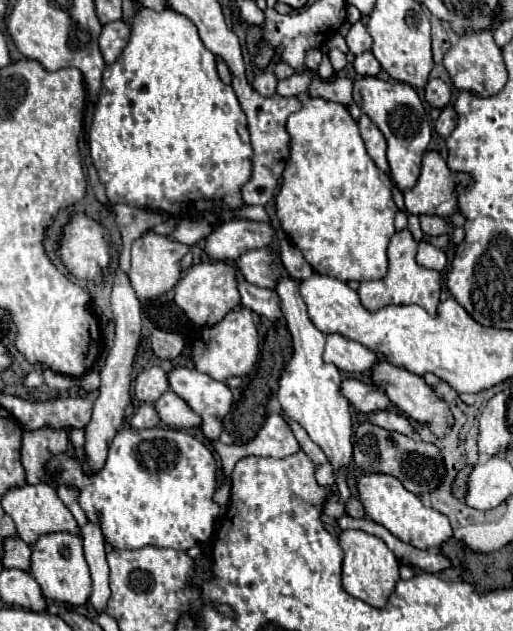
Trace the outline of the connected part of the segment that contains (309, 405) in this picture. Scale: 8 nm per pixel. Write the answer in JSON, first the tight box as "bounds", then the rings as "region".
{"bounds":[273,274,353,472],"region":[[[283,274],[277,280],[273,290],[279,296],[281,314],[293,338],[293,356],[281,374],[277,400],[281,408],[287,412],[287,416],[299,422],[305,428],[305,432],[311,436],[311,440],[329,456],[337,472],[341,466],[351,464],[351,458],[353,458],[353,446],[351,446],[353,422],[349,414],[349,402],[339,394],[341,372],[335,364],[329,364],[323,360],[325,334],[319,332],[309,320],[307,306],[299,294],[299,282]]]}

